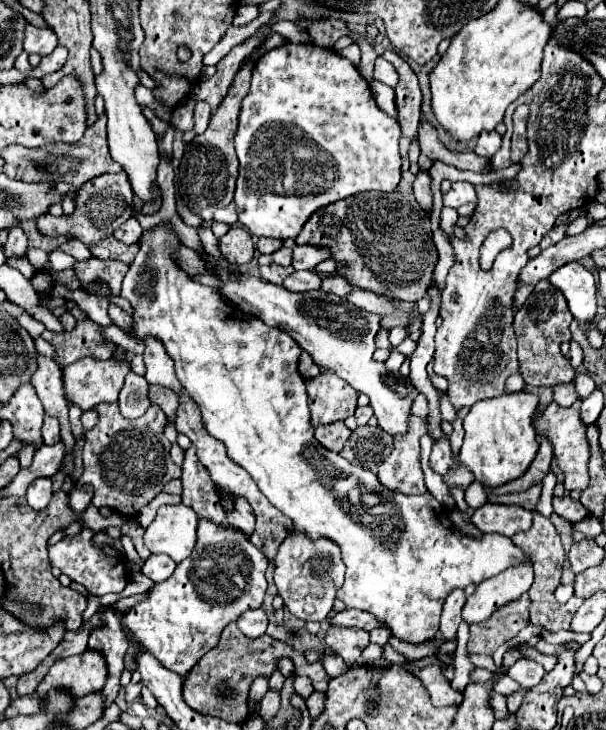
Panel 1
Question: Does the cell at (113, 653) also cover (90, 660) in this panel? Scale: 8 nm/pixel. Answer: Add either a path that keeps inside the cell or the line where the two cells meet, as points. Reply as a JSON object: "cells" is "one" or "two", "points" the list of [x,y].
{"cells":"two","points":[[87,650],[97,651],[98,653],[103,654],[104,661],[106,661],[107,681],[105,682],[104,688],[101,692]]}

